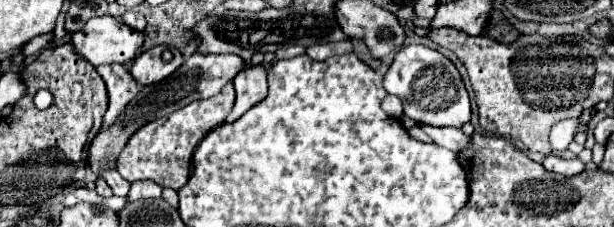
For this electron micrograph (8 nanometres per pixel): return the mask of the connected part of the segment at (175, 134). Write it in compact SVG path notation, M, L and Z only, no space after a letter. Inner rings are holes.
M224 87L218 95L208 97L208 99L198 99L196 103L190 103L188 107L182 107L180 111L168 115L166 119L154 119L152 123L140 127L136 135L126 143L124 151L120 153L120 163L118 163L118 173L132 181L138 179L152 179L162 187L172 187L180 189L190 175L190 159L196 149L196 145L204 139L208 131L214 127L222 125L226 115L234 107L234 87Z

